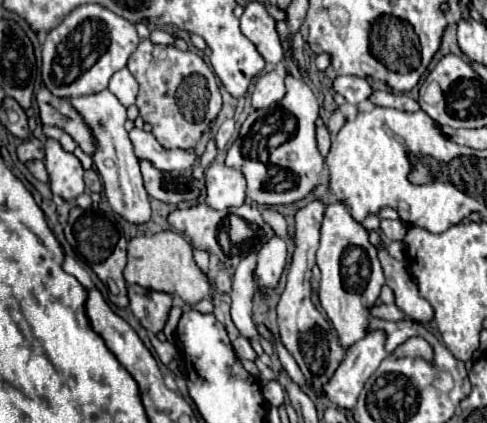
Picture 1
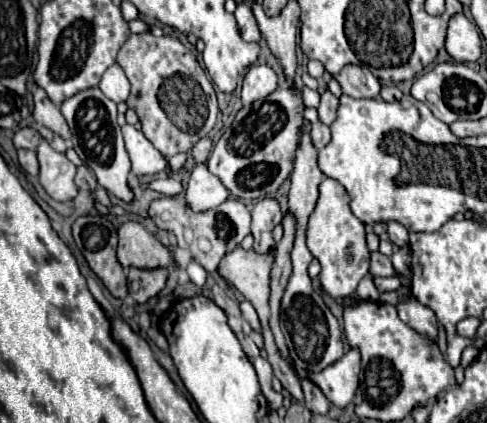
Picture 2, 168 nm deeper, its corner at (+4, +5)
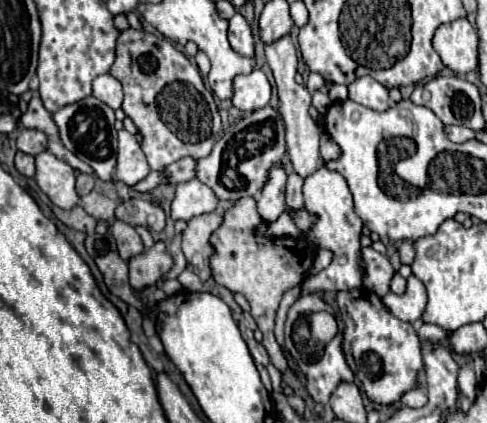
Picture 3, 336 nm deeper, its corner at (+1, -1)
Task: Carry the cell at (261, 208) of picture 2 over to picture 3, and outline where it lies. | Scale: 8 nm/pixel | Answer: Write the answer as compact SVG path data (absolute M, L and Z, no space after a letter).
M274 166L258 198L258 212L266 222L274 222L286 210L284 190L286 190L286 170L284 166Z

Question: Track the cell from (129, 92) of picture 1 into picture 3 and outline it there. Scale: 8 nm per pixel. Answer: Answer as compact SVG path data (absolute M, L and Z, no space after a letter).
M102 74L94 80L92 96L98 98L100 102L108 104L112 110L118 110L122 104L122 84L114 76Z

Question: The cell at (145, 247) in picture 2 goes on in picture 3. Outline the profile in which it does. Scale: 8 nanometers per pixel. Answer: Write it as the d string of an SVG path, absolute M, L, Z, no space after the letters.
M114 220L110 224L110 232L116 240L116 246L118 246L118 252L120 252L122 260L130 260L132 256L136 256L144 250L144 244L142 244L138 232L134 230L134 226L130 226L122 220Z

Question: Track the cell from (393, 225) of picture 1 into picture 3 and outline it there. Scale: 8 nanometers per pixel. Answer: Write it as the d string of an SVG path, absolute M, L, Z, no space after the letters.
M408 240L400 242L398 254L400 254L400 262L402 264L412 264L412 260L414 260L414 246L412 246L412 242L408 242Z

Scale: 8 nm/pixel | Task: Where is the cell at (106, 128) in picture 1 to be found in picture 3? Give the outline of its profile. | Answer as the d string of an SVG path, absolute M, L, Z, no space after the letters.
M94 96L84 98L82 102L74 102L64 106L62 110L56 110L52 114L54 124L58 126L60 132L60 140L62 144L82 160L86 164L90 164L96 172L98 178L102 180L112 180L114 178L114 166L116 166L116 148L118 148L118 140L116 140L116 128L114 128L114 110L108 108L104 102L100 102Z

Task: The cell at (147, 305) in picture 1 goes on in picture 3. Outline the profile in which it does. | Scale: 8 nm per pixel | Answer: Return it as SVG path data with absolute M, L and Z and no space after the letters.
M160 240L152 248L146 248L142 254L136 254L128 260L130 268L130 286L140 290L144 286L156 284L172 266L172 256L166 252L166 244Z

